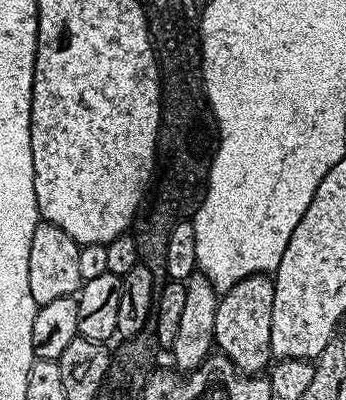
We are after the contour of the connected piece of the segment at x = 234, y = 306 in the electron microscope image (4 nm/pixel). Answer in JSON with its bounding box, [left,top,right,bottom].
[215,273,274,375]

